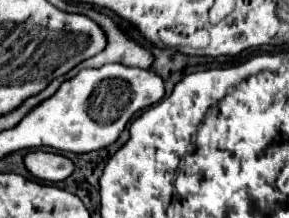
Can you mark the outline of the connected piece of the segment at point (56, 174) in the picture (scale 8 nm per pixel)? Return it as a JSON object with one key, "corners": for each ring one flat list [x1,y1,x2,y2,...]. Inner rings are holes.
{"corners":[[33,150,25,154,25,168,43,182,61,182,73,172,73,162,57,152]]}

